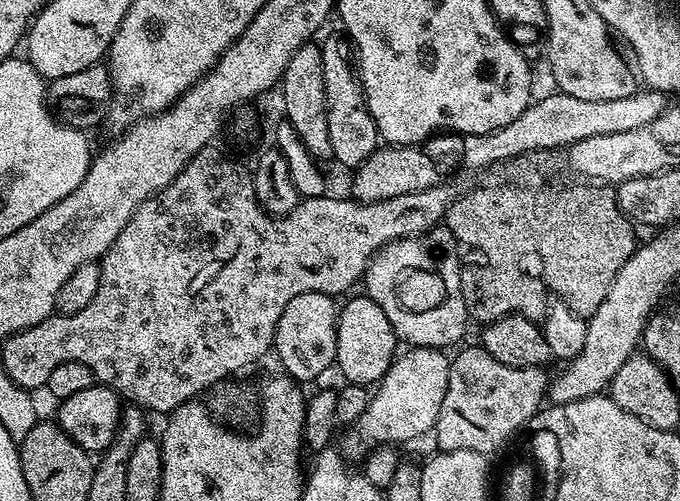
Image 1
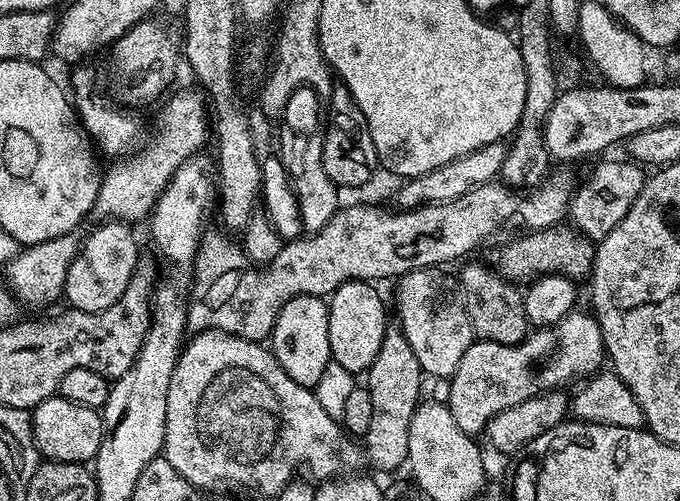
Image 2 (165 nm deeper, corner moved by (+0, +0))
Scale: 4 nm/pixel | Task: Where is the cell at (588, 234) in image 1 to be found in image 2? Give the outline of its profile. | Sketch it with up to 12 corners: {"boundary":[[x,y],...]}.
{"boundary":[[575,227],[517,235],[494,261],[509,282],[587,277],[596,244]]}

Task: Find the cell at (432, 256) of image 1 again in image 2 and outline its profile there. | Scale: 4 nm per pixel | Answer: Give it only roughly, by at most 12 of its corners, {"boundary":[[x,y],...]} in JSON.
{"boundary":[[436,268],[399,277],[398,326],[421,373],[451,378],[474,342]]}

